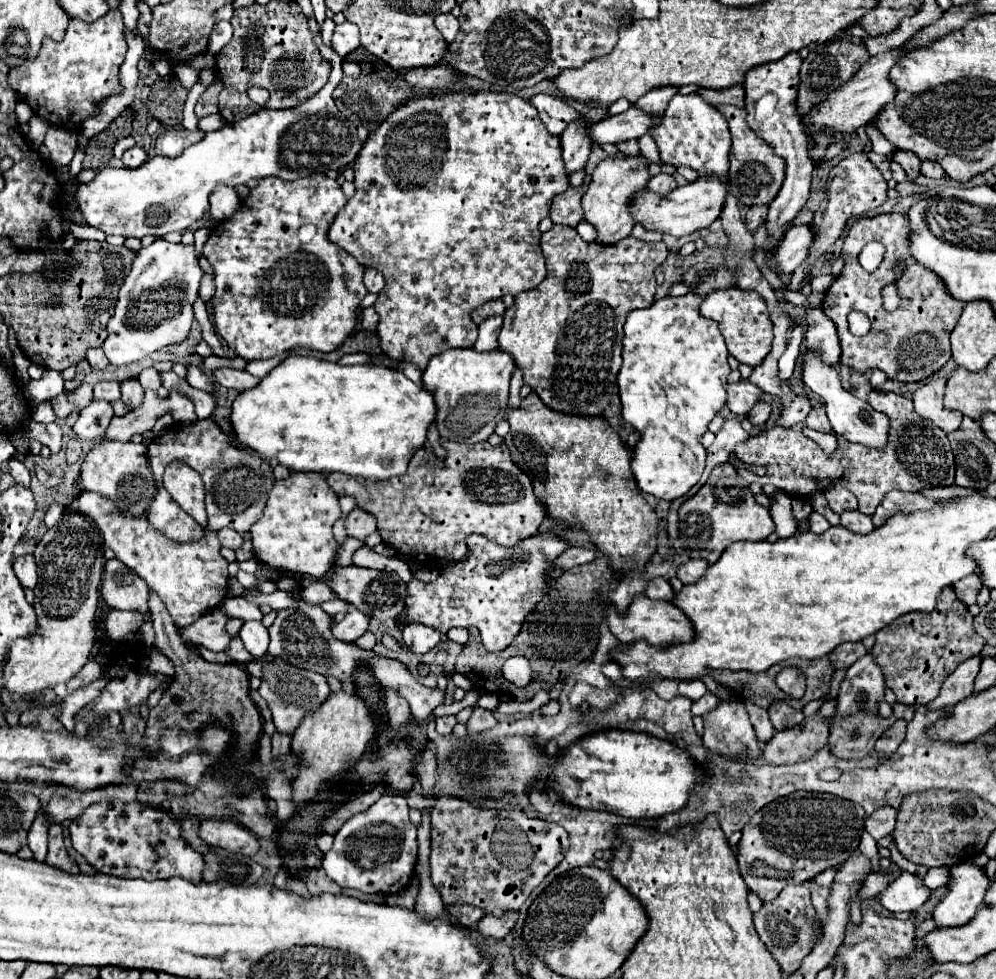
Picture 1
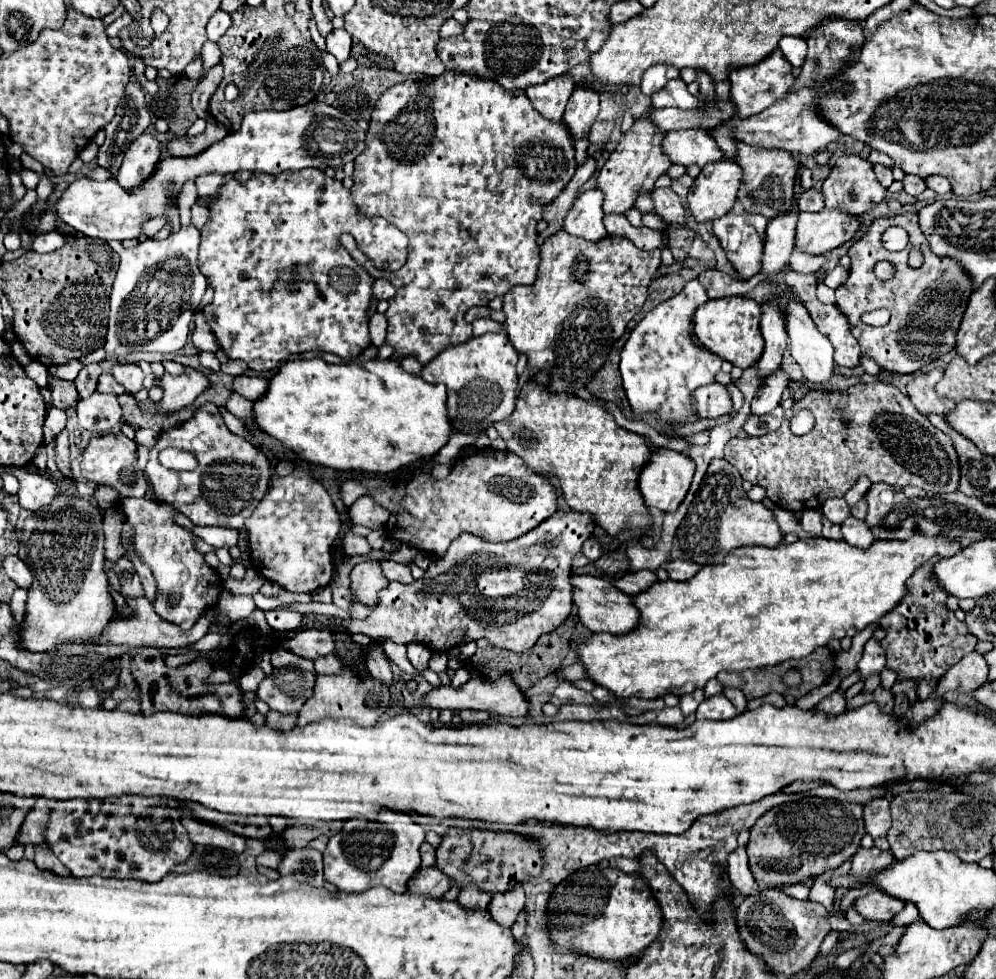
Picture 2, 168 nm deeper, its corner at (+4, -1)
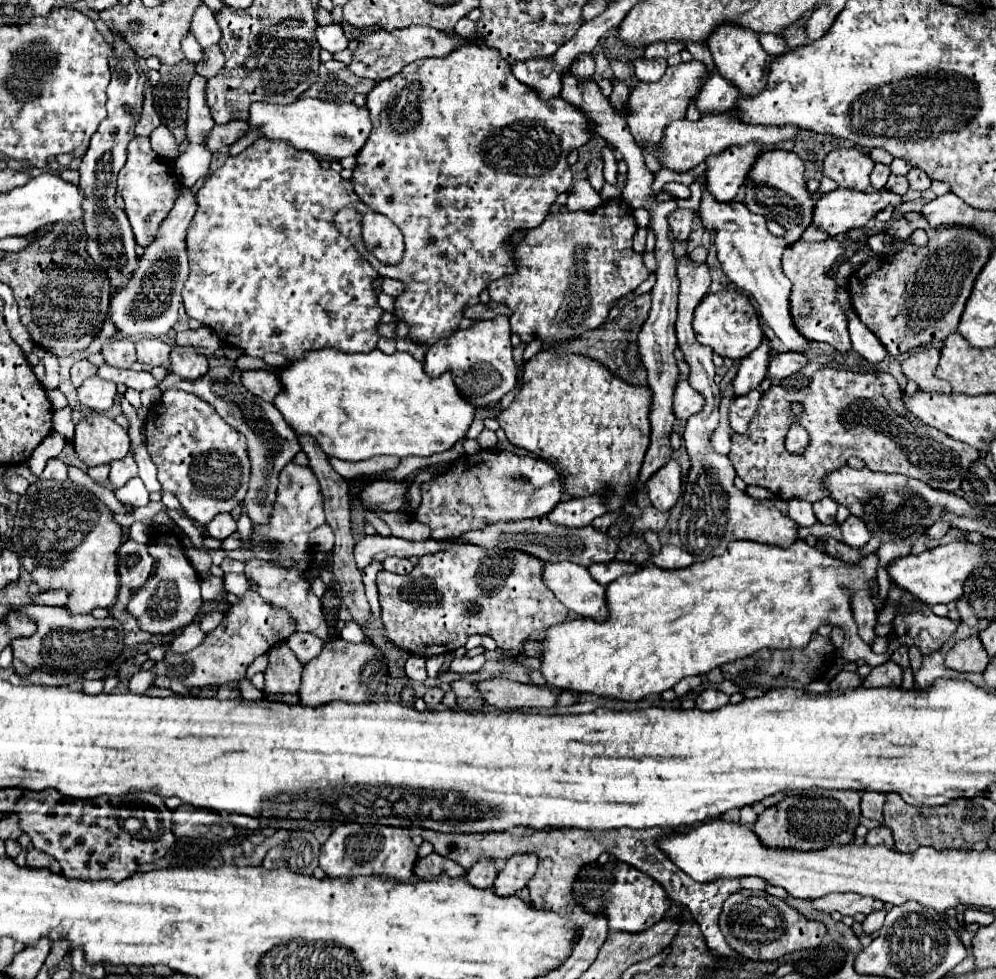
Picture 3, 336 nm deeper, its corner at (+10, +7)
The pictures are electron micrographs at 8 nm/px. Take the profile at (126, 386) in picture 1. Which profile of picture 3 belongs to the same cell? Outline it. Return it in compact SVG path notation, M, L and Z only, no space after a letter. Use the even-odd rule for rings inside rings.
M119 338L119 340L111 340L103 344L101 354L105 358L105 364L115 366L115 368L131 368L133 362L137 360L135 344L127 338Z

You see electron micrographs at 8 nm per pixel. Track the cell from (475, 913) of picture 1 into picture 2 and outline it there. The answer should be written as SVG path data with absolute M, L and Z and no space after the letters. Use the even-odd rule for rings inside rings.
M463 888L459 894L459 904L463 908L479 908L485 910L491 902L491 896L487 892L479 892L479 888Z

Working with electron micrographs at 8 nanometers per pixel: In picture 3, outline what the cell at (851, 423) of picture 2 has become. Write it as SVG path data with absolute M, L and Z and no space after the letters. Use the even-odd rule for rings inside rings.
M821 368L803 390L785 390L773 384L769 392L761 396L759 410L753 416L747 434L731 436L731 452L727 456L745 484L767 488L781 500L801 498L815 502L829 496L825 490L825 476L845 466L851 456L865 460L869 470L905 474L931 488L955 492L961 486L969 464L979 458L979 452L915 418L907 410L901 388L891 374ZM791 402L801 402L805 406L805 412L797 418L797 424L809 432L809 446L803 454L791 454L783 442L793 424L787 414Z

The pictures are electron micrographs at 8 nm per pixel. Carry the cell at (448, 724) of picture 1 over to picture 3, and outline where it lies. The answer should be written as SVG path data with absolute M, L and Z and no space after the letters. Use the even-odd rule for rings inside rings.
M431 688L431 690L427 690L427 694L423 696L423 700L427 702L427 708L433 710L443 700L443 696L445 696L445 692L441 688Z

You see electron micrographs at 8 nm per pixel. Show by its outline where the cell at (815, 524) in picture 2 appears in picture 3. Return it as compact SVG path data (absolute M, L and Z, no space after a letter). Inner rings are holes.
M789 500L789 518L797 524L797 526L815 526L819 524L811 502L805 500Z

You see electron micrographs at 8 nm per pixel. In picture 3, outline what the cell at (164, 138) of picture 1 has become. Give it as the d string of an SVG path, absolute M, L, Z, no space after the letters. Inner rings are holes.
M235 120L229 124L215 124L205 138L205 146L211 152L219 152L221 148L231 146L233 142L237 142L241 138L241 128L245 128L243 120Z

